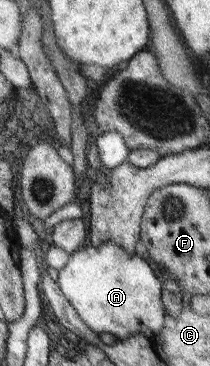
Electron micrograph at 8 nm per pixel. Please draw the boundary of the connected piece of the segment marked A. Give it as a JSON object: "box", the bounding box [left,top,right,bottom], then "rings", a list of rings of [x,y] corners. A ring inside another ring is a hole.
{"box":[57,243,165,340],"rings":[[[104,243],[99,247],[83,247],[79,251],[75,251],[70,256],[67,265],[59,271],[57,284],[79,318],[94,333],[110,332],[118,340],[127,339],[133,333],[143,333],[145,337],[152,339],[165,324],[163,285],[159,277],[160,272],[141,252],[131,255],[130,252],[123,251],[123,248],[119,248],[114,243]]]}

